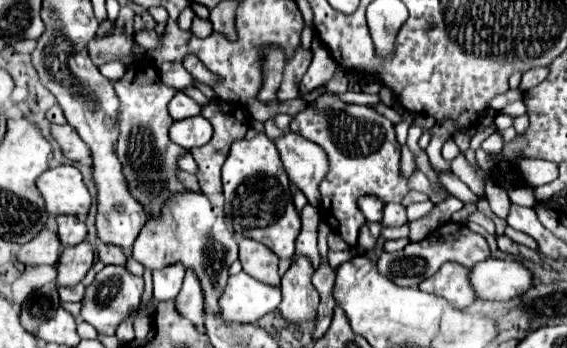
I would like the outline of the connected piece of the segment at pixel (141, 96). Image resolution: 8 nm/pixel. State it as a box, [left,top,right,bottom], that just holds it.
[115,64,185,216]

